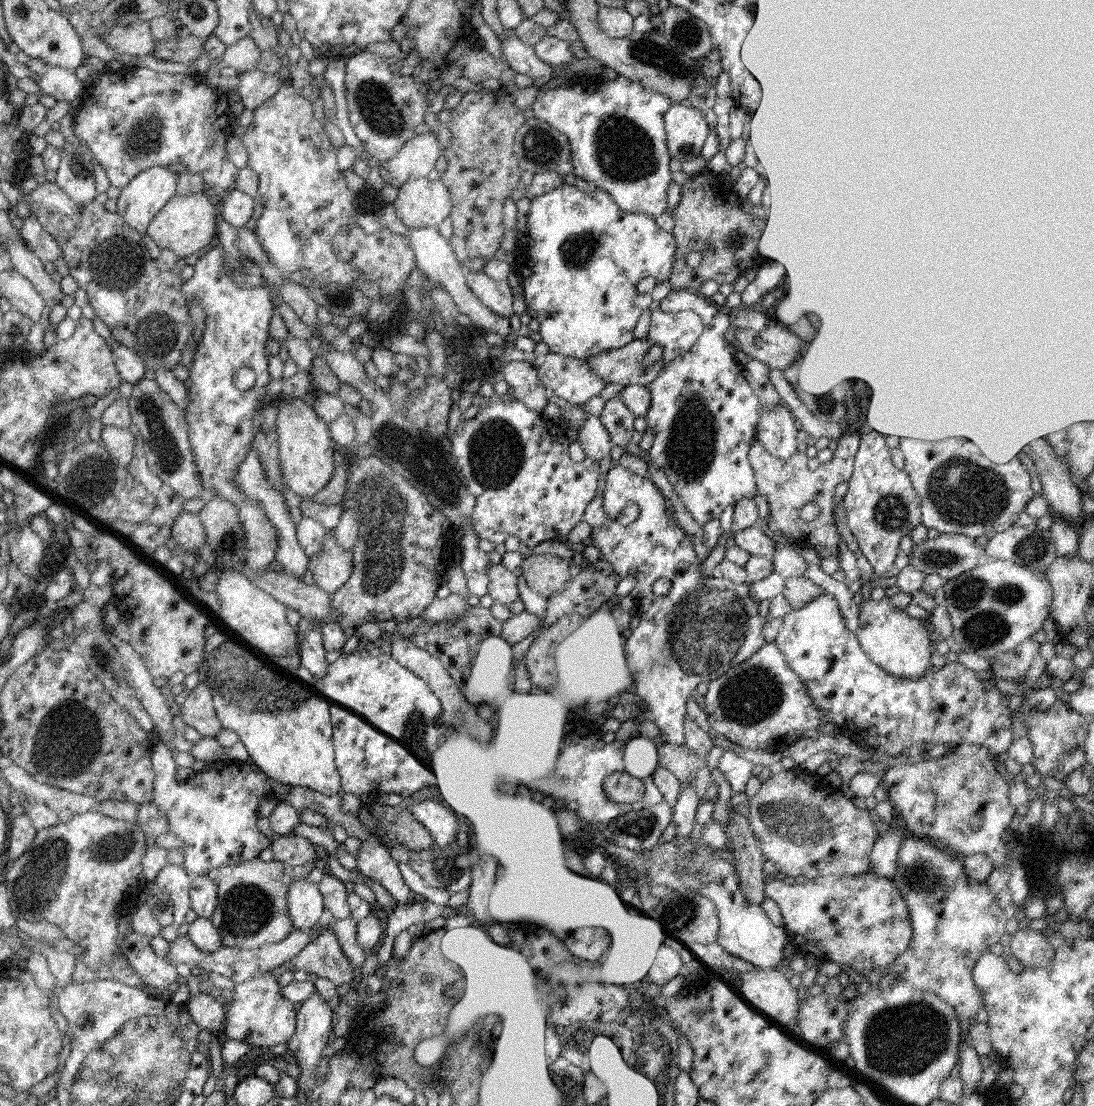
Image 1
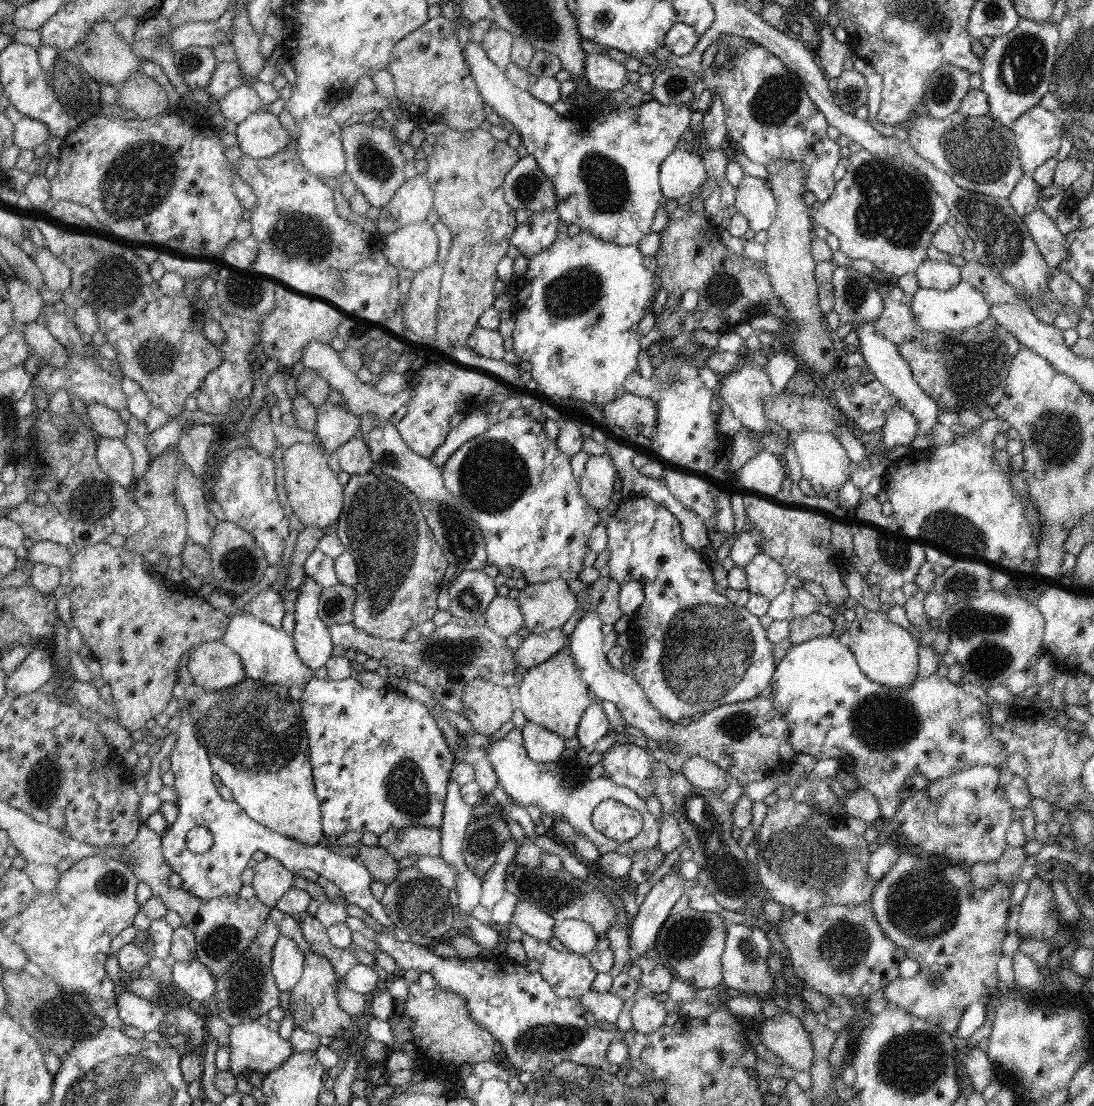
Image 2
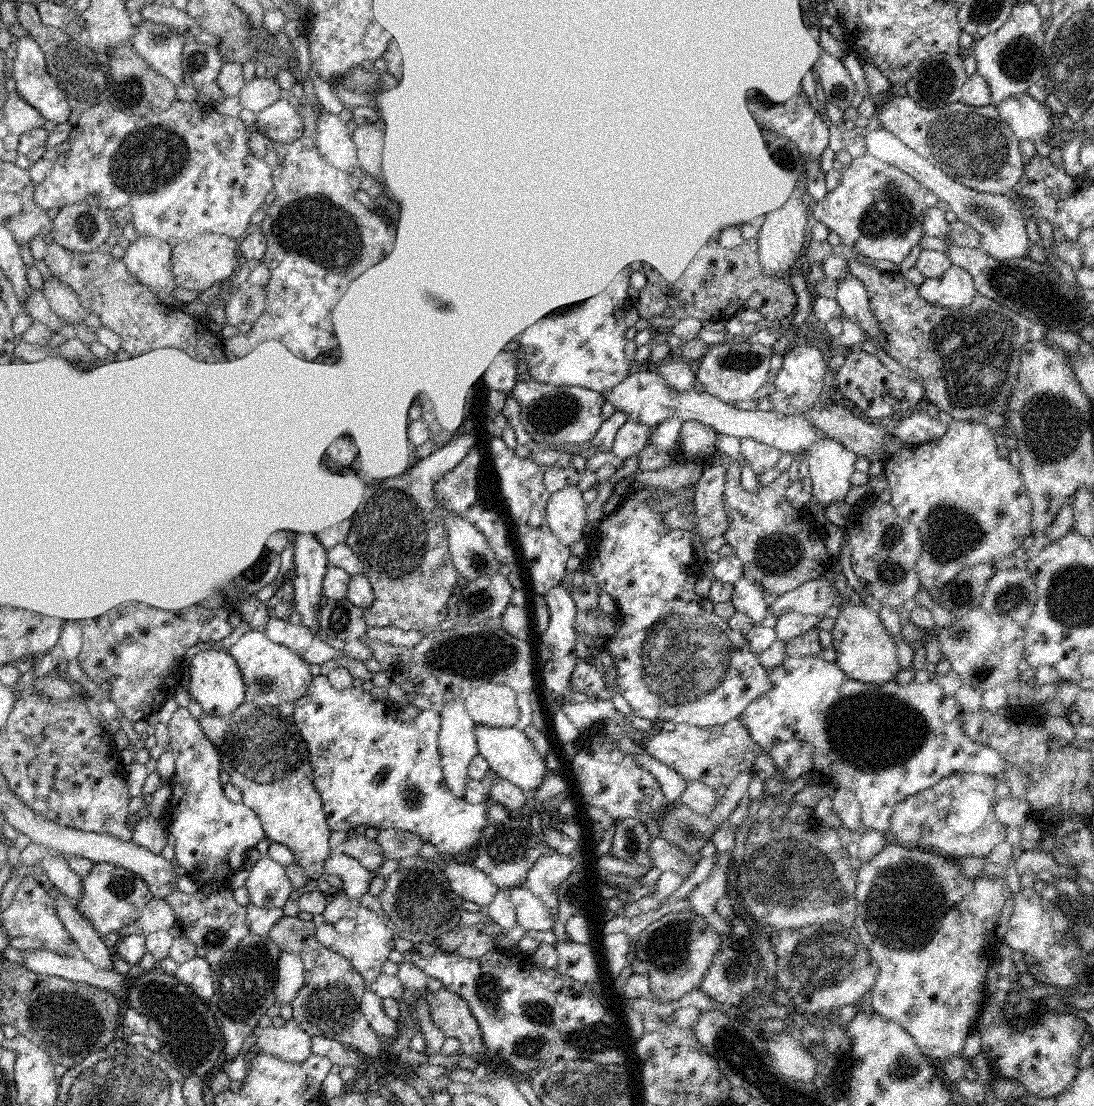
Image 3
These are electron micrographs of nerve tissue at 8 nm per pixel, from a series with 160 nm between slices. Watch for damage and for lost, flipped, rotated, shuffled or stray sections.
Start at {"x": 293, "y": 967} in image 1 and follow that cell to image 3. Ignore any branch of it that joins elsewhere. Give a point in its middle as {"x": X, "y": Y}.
{"x": 329, "y": 1007}

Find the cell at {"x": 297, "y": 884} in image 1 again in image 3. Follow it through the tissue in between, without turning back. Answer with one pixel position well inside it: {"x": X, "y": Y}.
{"x": 291, "y": 971}

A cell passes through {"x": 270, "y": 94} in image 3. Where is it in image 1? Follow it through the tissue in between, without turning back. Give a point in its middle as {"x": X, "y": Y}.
{"x": 244, "y": 55}

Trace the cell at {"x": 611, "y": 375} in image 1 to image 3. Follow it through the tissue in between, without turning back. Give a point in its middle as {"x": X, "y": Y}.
{"x": 645, "y": 397}

